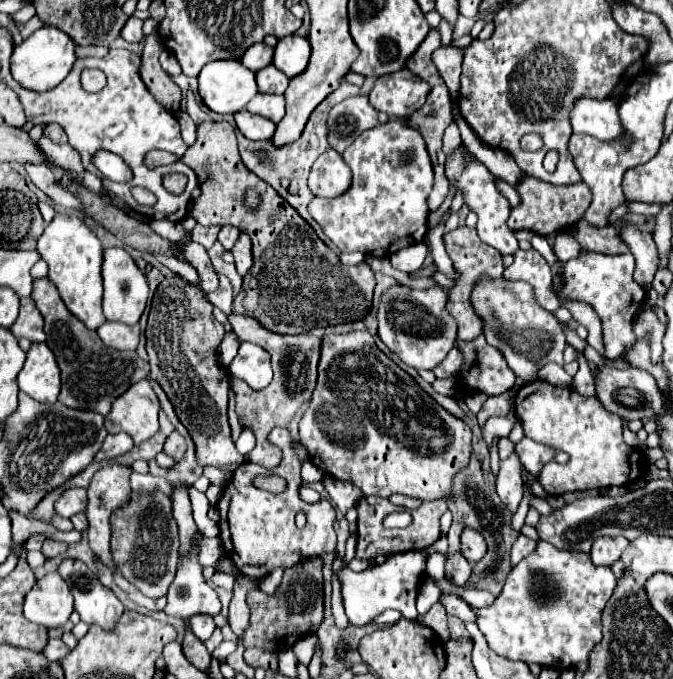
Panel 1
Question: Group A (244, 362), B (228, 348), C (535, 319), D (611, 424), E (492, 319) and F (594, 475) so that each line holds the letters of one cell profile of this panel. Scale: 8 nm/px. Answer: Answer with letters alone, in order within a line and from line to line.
A
B
C E
D F

